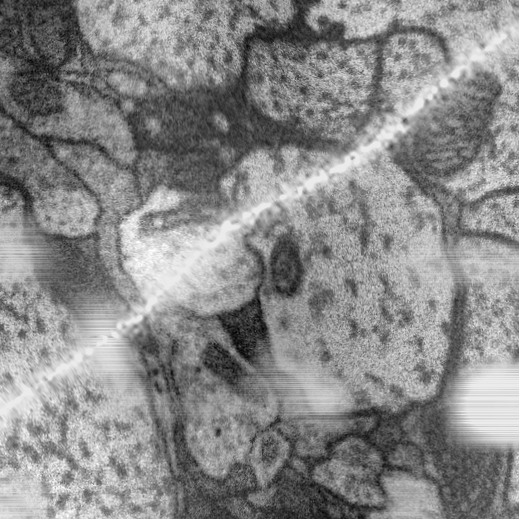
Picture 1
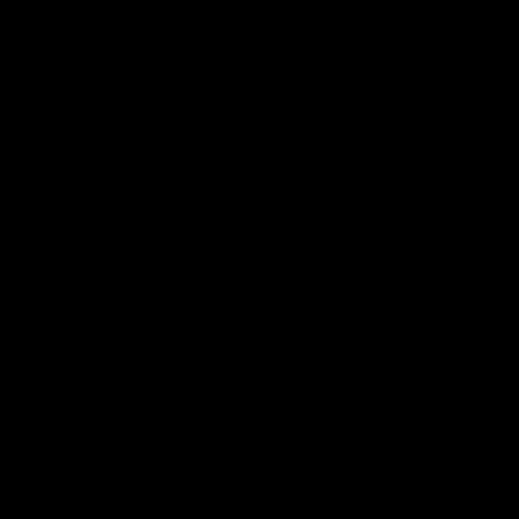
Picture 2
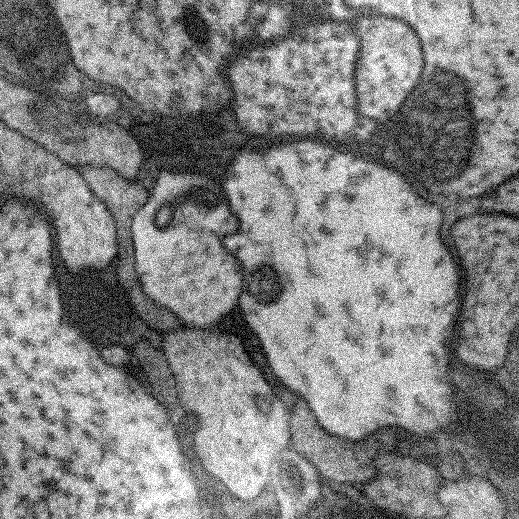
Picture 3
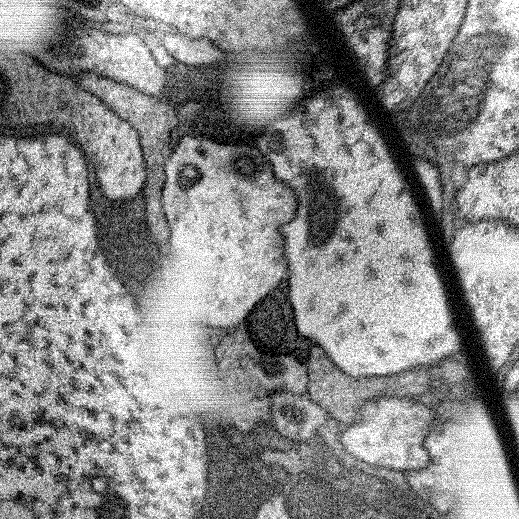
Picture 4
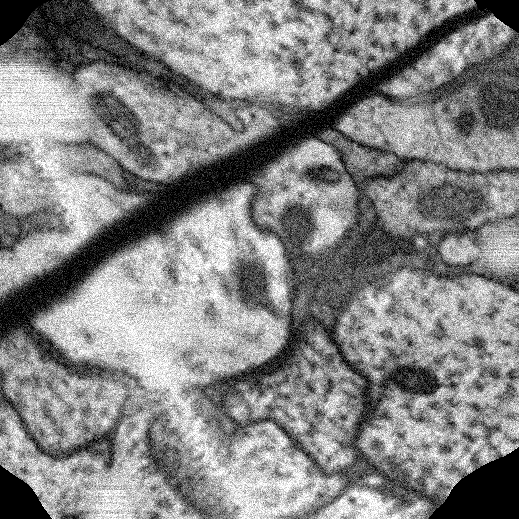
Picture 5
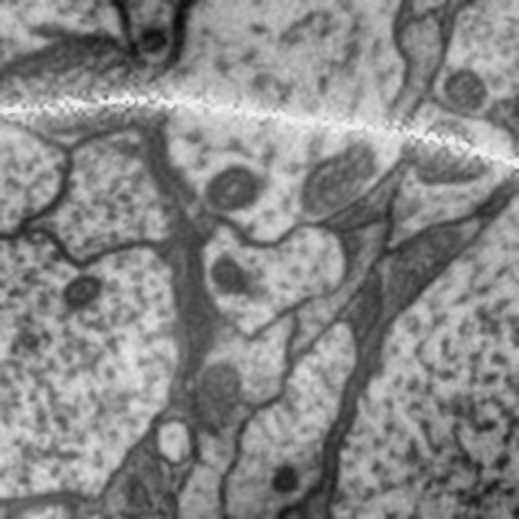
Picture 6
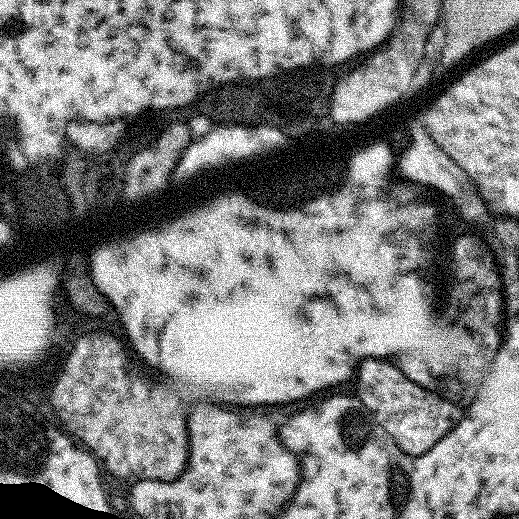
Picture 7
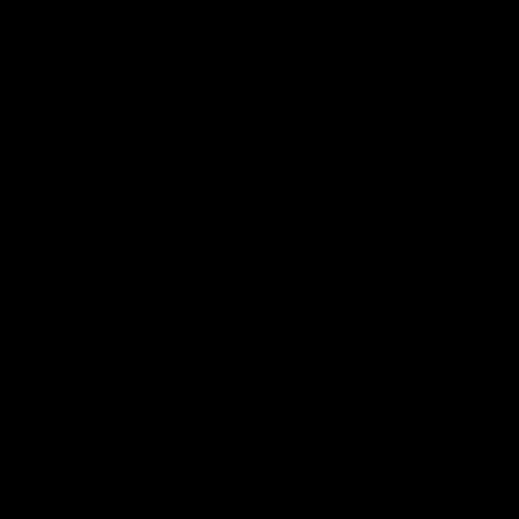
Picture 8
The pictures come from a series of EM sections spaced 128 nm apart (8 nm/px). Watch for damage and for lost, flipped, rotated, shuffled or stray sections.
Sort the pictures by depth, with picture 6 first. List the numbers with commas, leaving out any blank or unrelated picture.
6, 5, 3, 1, 4, 7

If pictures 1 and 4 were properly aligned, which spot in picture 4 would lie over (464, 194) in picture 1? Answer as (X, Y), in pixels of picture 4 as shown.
(477, 159)

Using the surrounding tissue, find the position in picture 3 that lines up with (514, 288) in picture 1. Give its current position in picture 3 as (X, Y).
(508, 270)

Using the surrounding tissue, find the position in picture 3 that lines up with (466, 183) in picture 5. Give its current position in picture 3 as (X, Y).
(59, 141)

